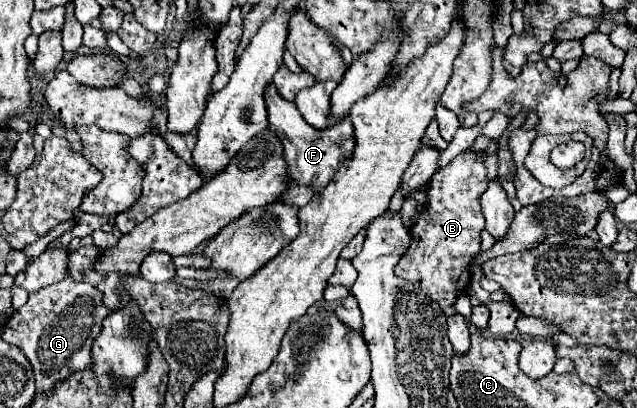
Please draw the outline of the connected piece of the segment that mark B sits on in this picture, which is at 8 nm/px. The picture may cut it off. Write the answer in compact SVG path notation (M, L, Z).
M463 152L453 162L437 170L427 188L429 202L423 206L417 222L411 228L413 242L395 266L395 274L419 282L425 296L441 306L445 316L457 314L455 300L467 292L471 282L471 260L481 246L481 230L485 218L479 198L487 190L487 170L477 158L477 152Z

